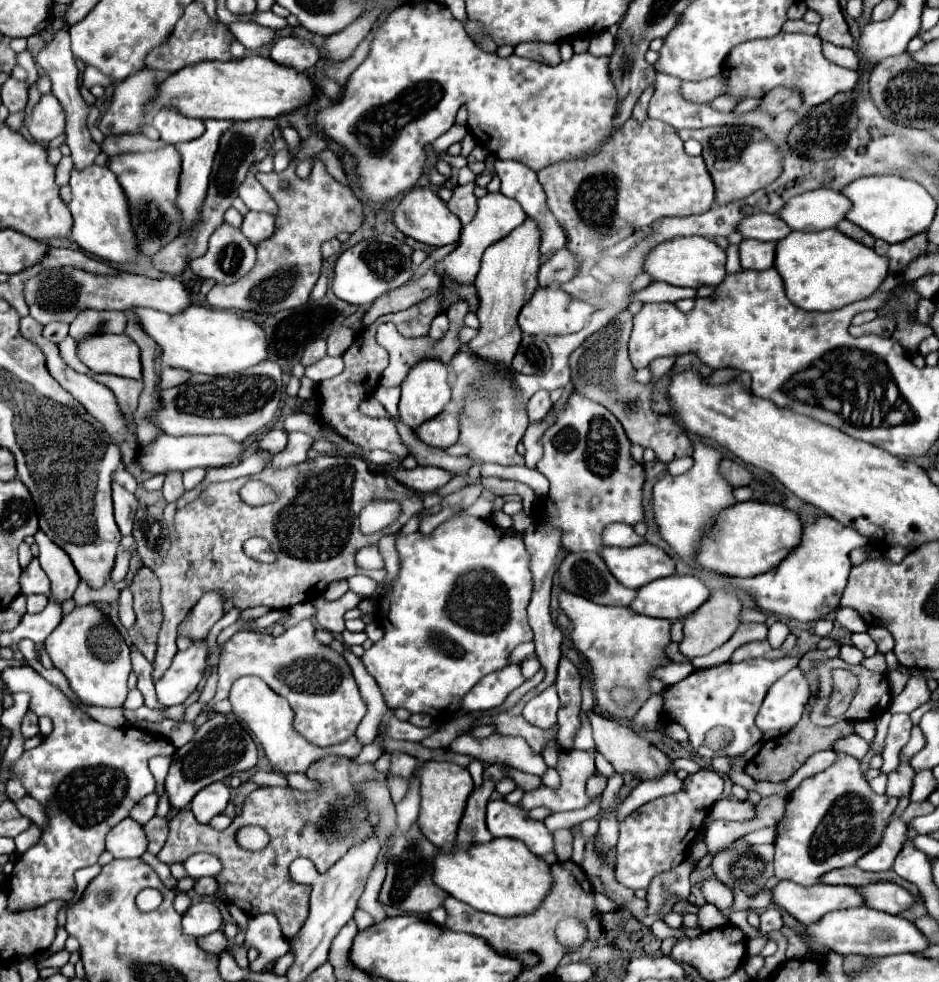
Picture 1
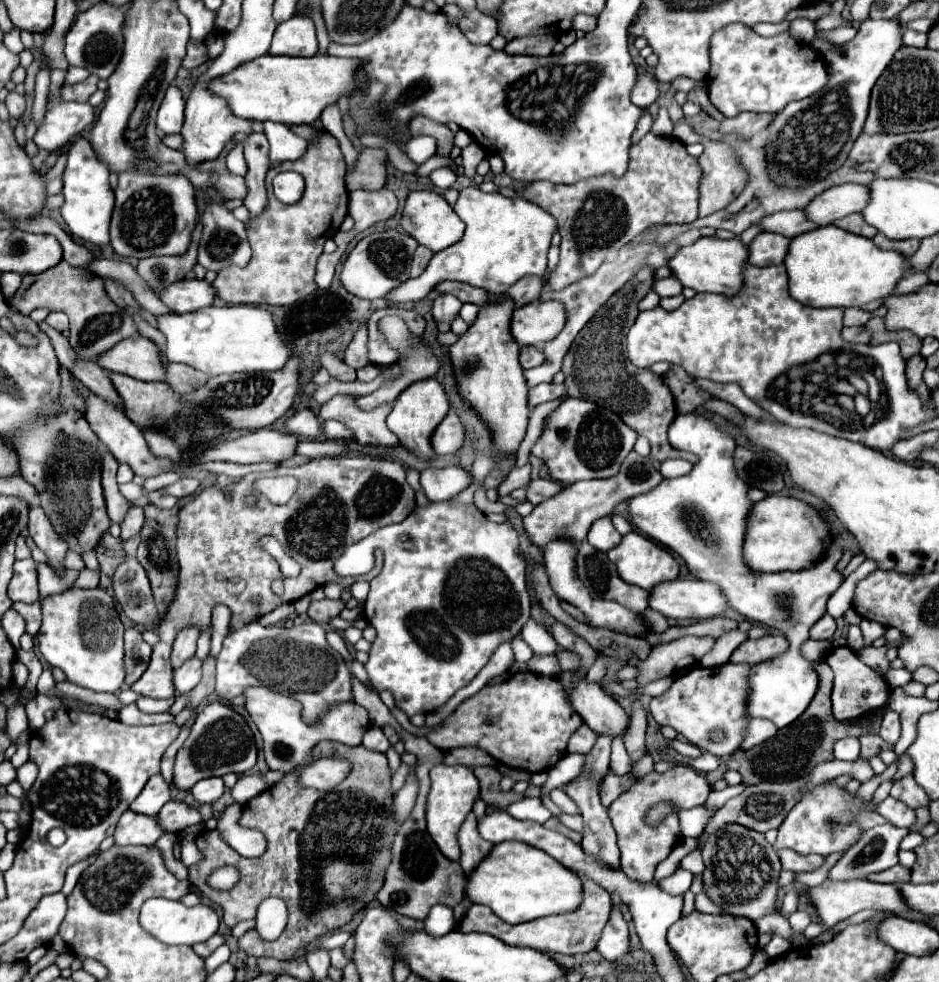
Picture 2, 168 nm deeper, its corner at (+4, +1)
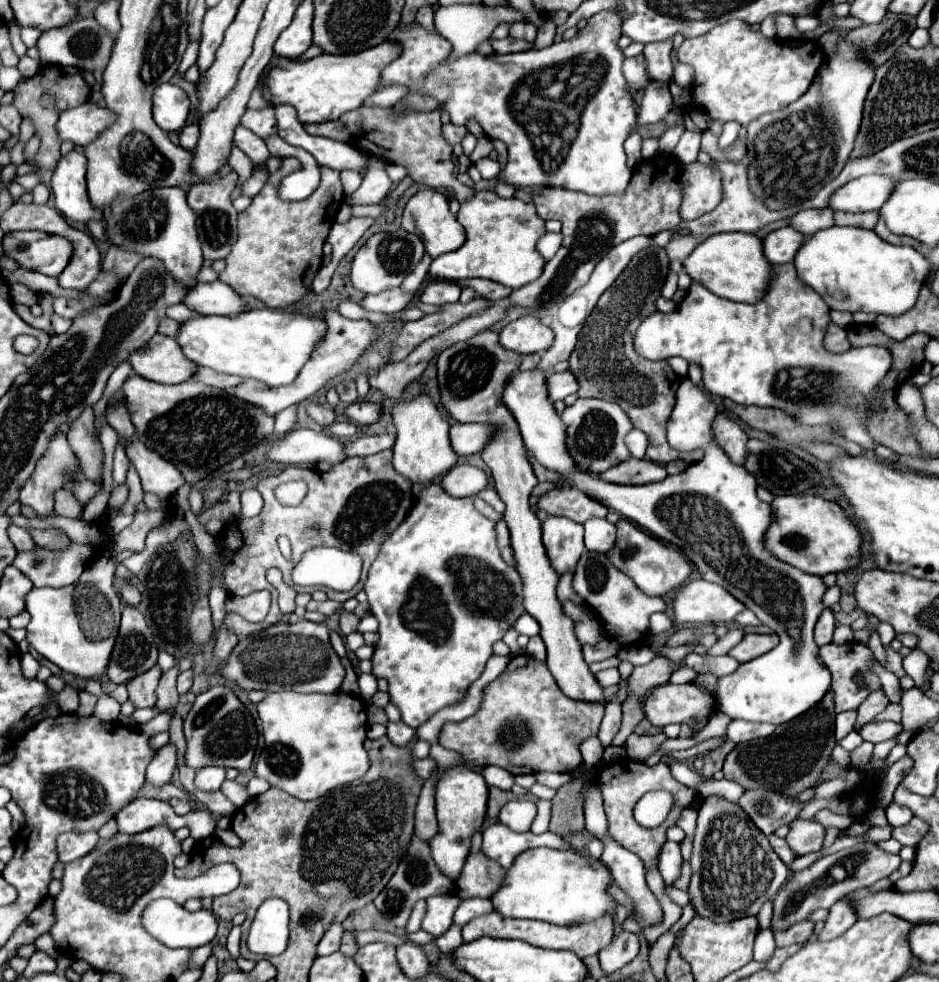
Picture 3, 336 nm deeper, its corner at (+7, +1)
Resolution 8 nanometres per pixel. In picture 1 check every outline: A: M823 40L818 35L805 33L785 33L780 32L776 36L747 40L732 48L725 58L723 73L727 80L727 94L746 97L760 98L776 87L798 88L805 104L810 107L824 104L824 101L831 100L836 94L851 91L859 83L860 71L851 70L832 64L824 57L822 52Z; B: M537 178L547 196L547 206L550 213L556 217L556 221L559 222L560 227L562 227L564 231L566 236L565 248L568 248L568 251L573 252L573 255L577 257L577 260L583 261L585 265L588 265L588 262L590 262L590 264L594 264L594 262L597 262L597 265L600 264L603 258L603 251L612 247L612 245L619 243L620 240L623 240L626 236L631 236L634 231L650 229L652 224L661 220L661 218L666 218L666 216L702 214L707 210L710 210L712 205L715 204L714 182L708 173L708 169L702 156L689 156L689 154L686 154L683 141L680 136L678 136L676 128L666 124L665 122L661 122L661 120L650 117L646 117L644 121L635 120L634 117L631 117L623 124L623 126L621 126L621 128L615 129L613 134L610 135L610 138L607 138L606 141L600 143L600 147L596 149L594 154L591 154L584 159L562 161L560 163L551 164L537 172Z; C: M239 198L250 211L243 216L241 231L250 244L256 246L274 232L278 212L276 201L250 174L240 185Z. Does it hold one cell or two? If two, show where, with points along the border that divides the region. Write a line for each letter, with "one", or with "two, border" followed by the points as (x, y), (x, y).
A: one
B: one
C: two, border (250, 211), (266, 211), (275, 217)

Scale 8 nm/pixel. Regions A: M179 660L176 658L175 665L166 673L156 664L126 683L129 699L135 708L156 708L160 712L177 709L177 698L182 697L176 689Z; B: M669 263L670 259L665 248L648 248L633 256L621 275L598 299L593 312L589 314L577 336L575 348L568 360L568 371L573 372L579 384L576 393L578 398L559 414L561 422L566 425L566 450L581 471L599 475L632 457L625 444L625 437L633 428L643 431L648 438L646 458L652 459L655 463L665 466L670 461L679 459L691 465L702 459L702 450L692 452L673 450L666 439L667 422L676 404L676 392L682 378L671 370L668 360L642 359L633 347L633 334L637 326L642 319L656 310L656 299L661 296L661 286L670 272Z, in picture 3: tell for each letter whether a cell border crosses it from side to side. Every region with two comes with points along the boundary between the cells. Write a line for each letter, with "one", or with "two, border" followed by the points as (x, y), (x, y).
A: two, border (163, 673), (156, 686), (156, 707)
B: two, border (578, 398), (595, 397), (614, 402), (628, 417), (634, 427)

